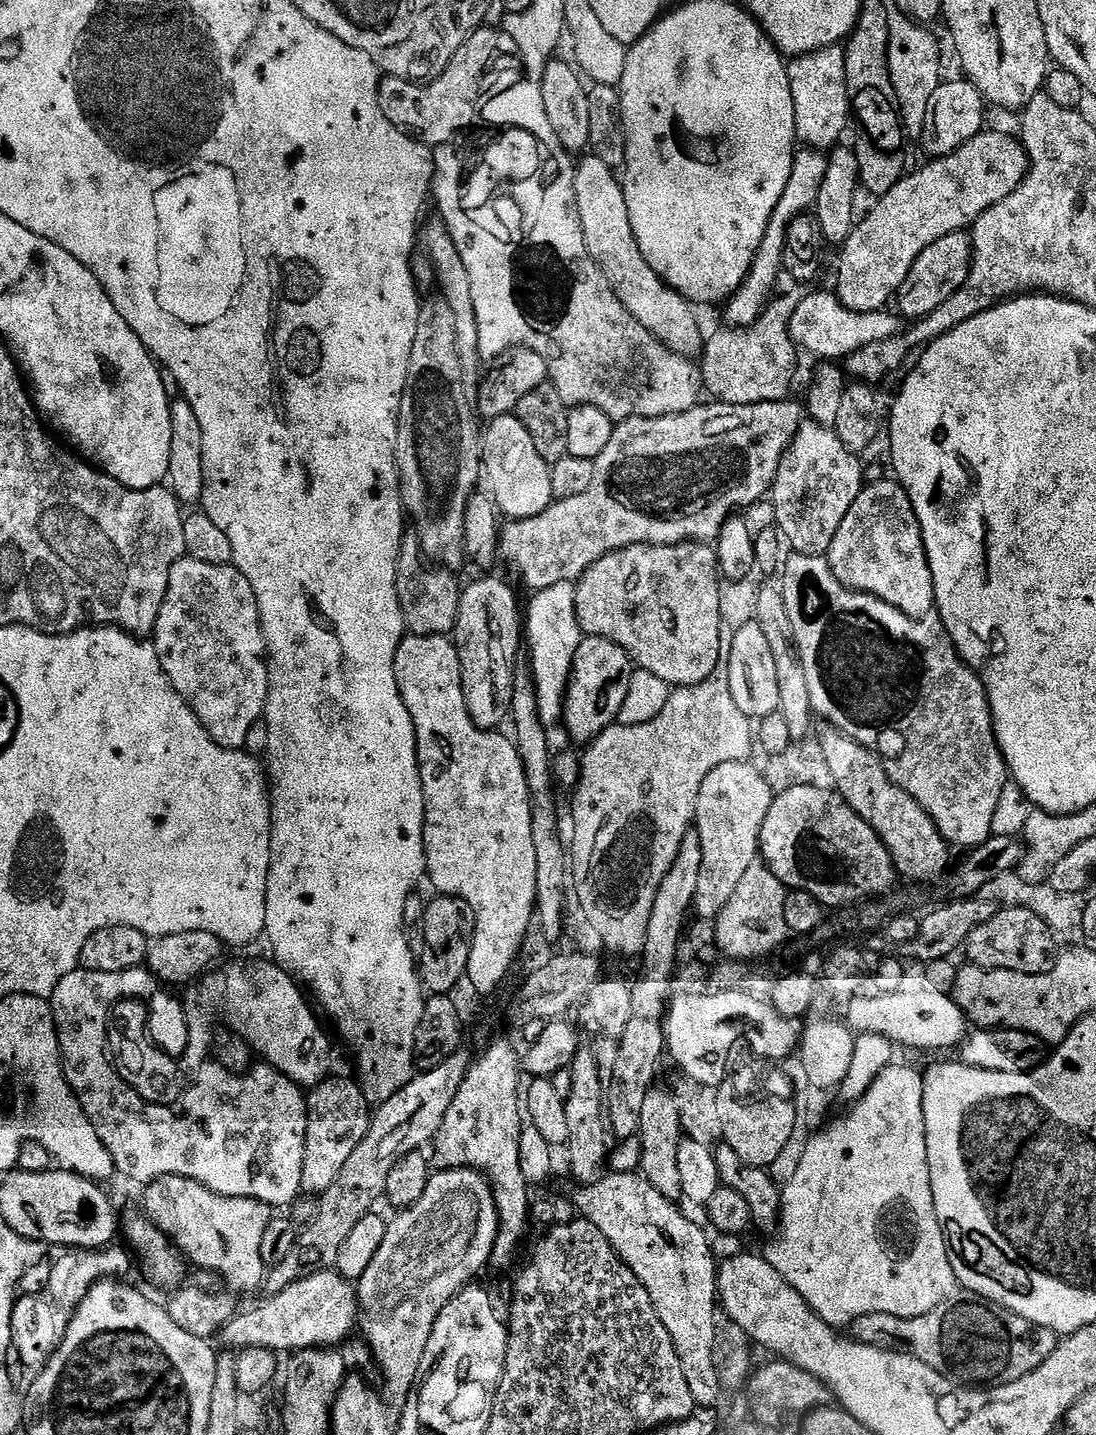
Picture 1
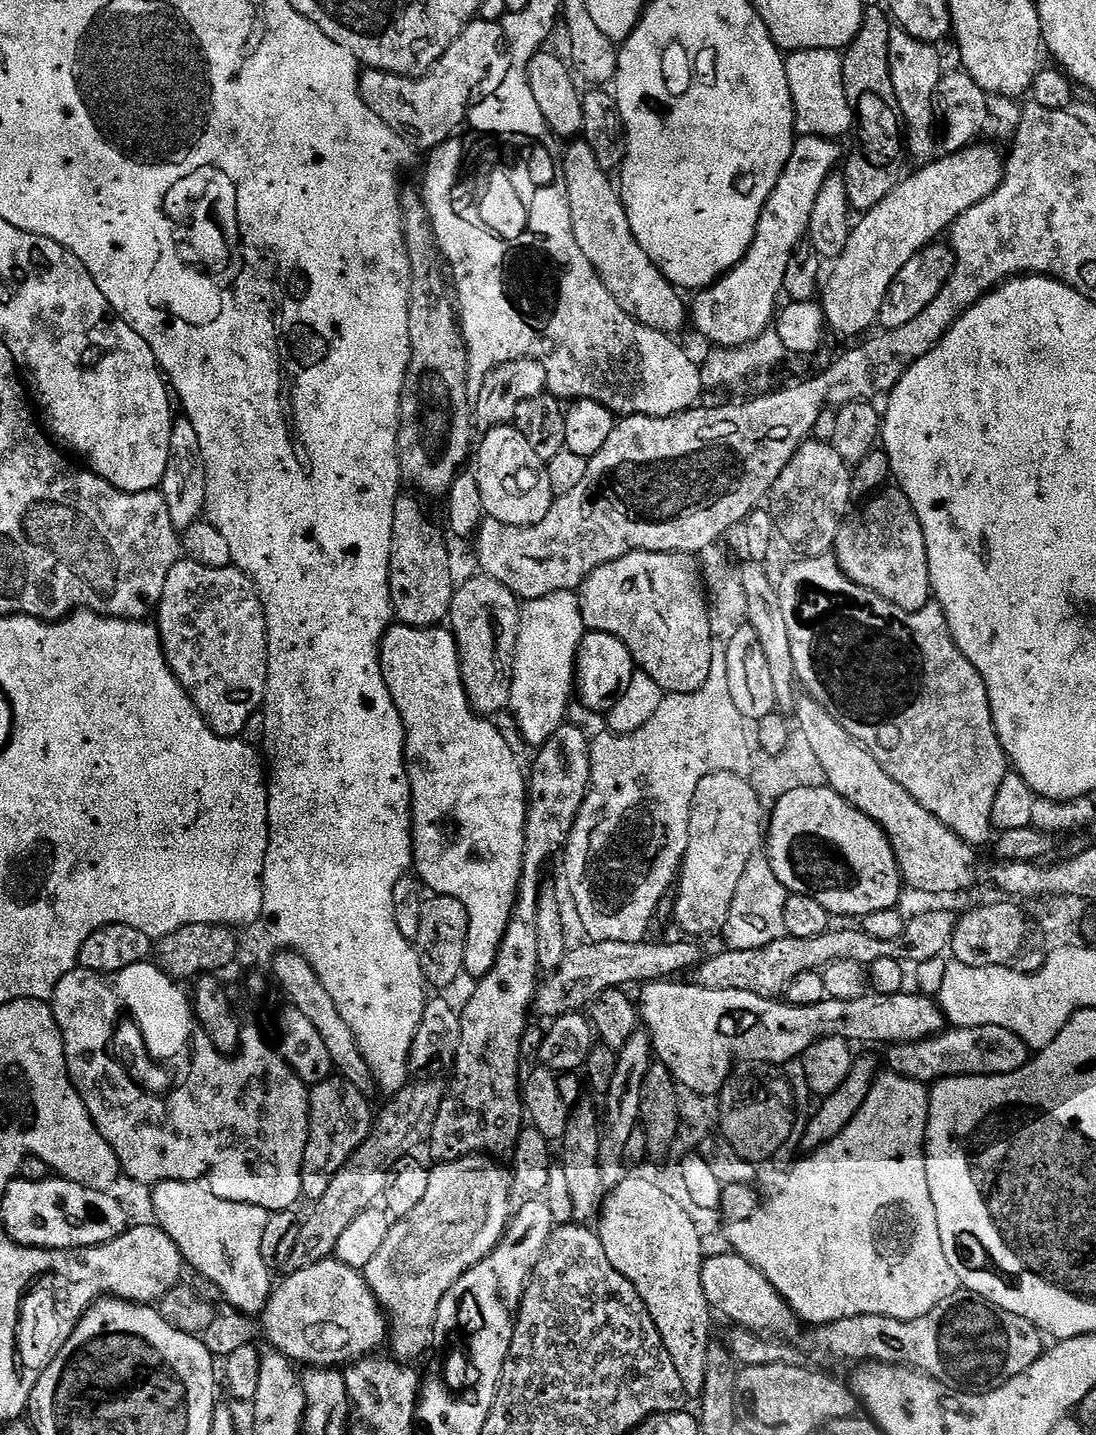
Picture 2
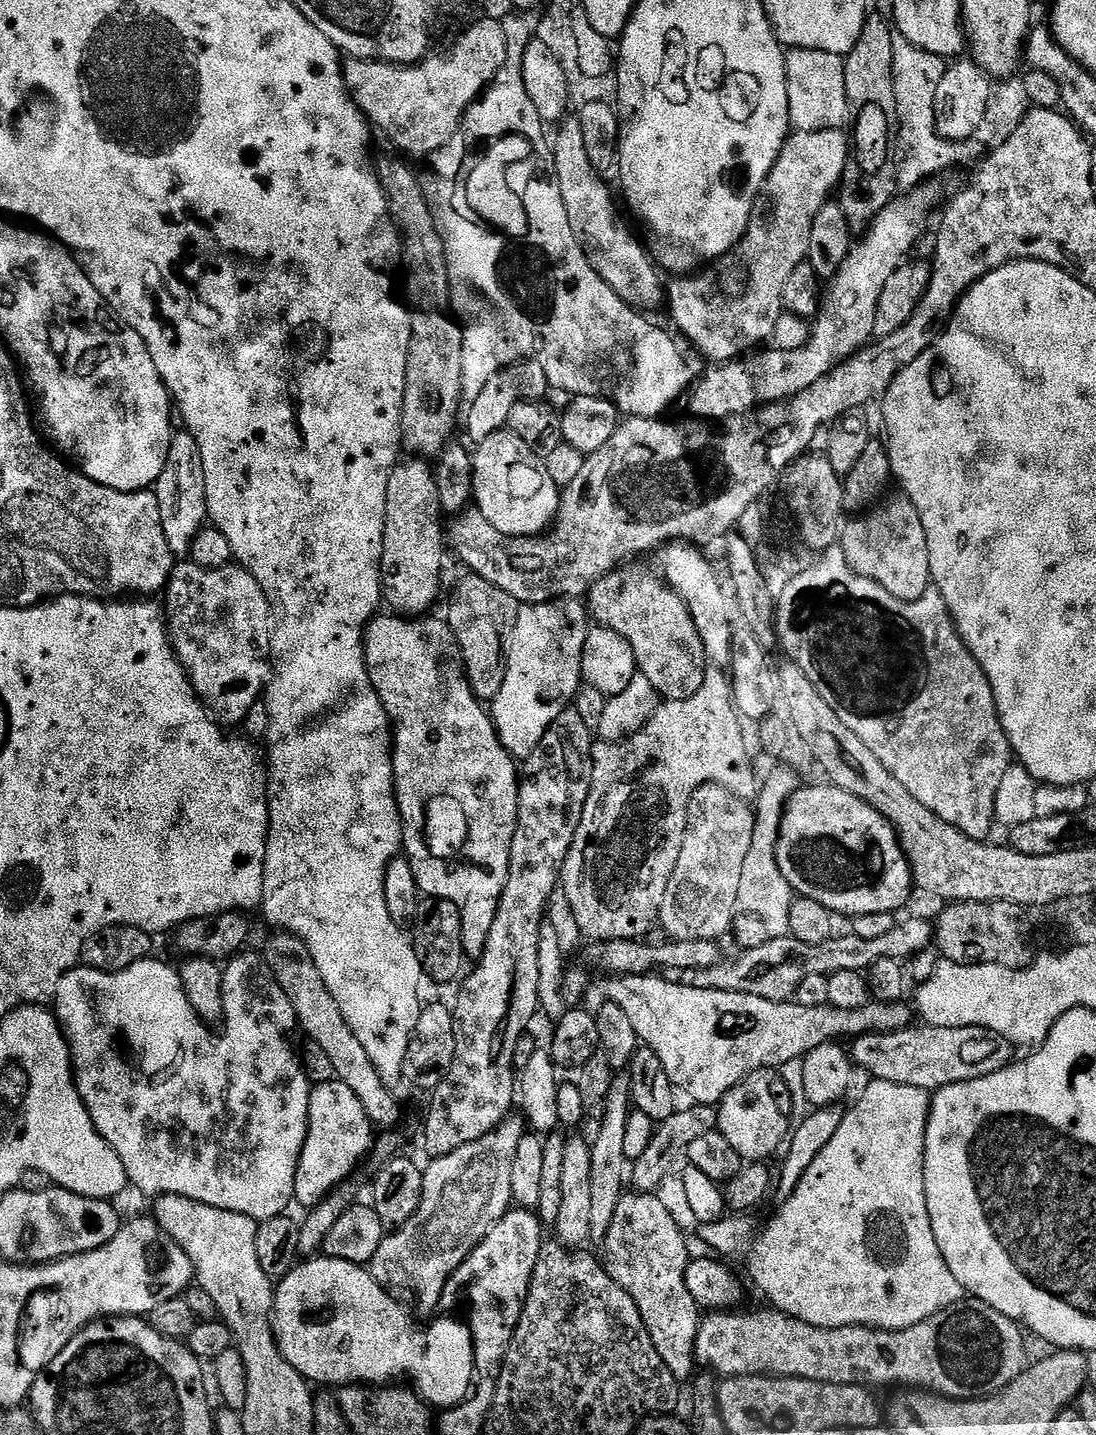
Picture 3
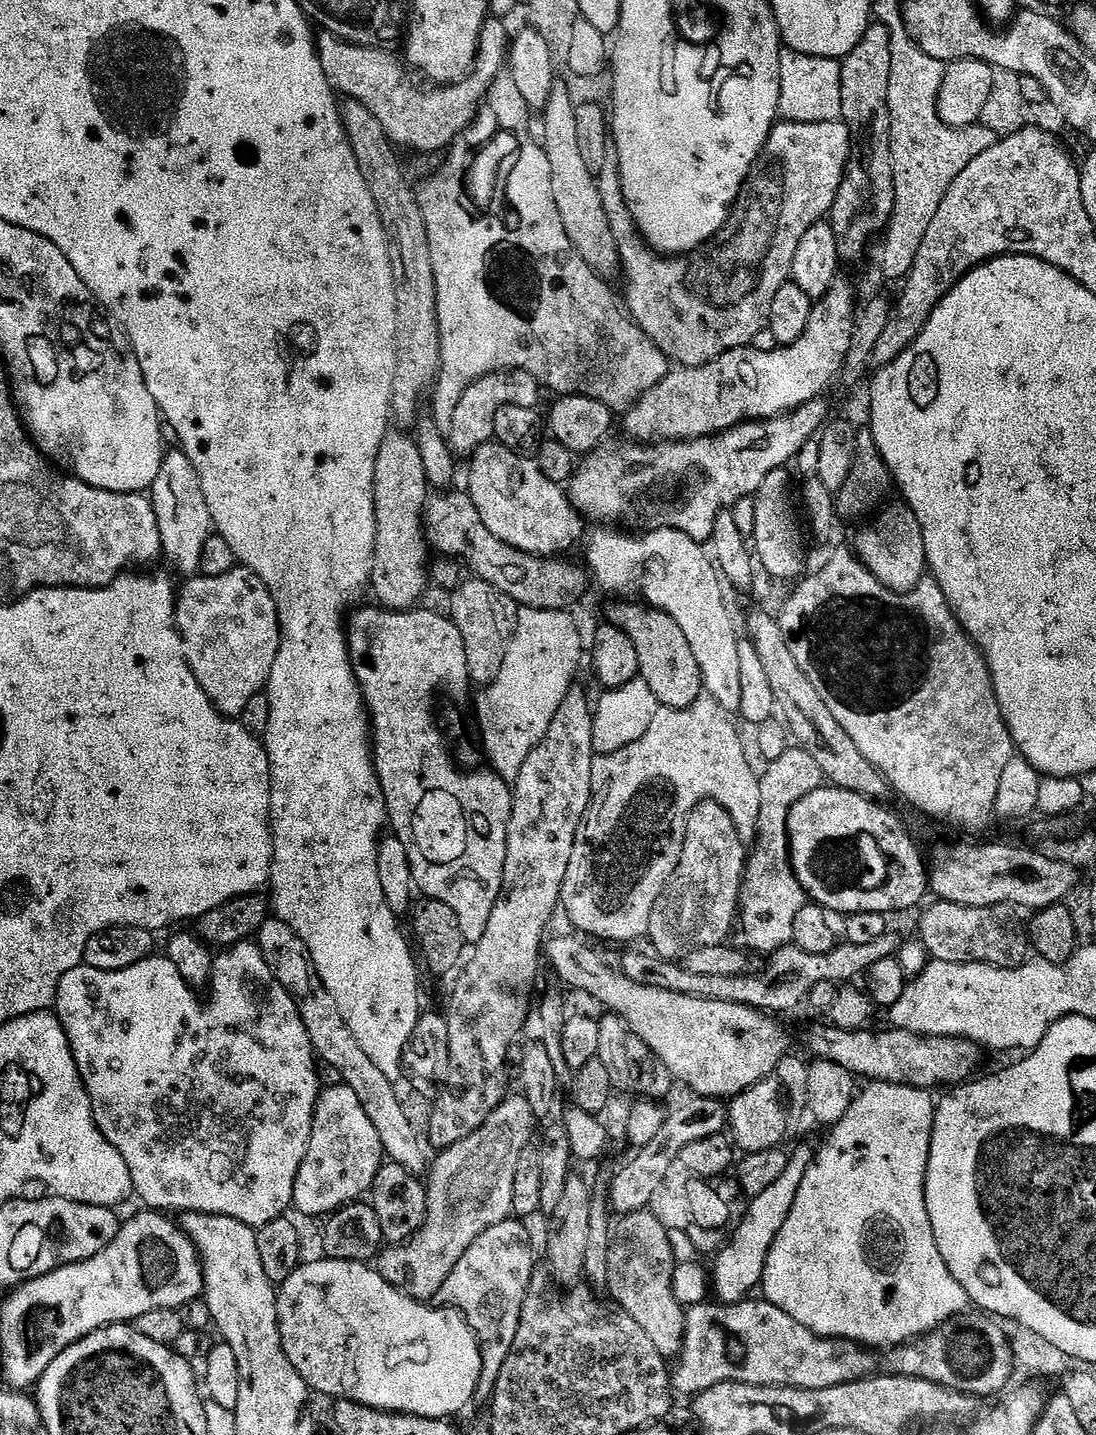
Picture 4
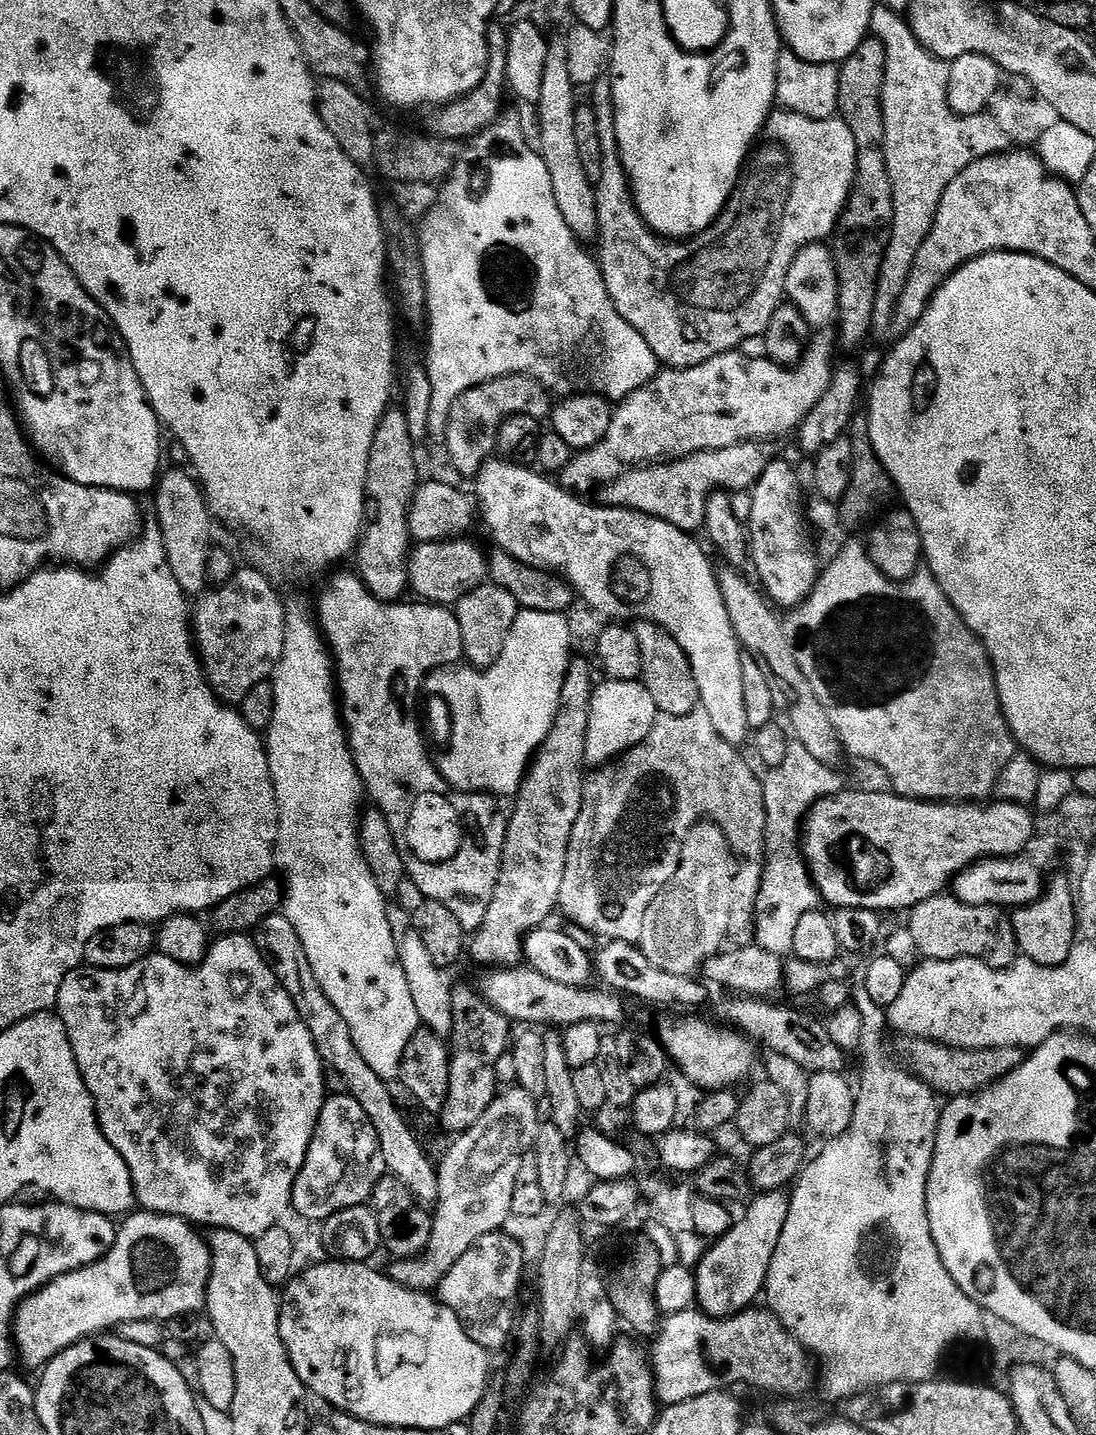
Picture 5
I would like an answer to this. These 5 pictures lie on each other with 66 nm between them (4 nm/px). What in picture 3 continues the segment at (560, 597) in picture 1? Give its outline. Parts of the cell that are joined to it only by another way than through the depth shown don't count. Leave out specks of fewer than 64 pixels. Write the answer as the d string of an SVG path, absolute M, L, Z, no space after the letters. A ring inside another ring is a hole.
M554 600L551 604L522 604L516 609L516 621L508 636L504 653L506 678L502 682L502 690L490 702L490 715L496 726L504 749L513 757L529 756L542 742L546 730L551 723L573 703L576 691L582 688L580 674L580 655L586 642L586 634L590 627L586 608L580 600Z

